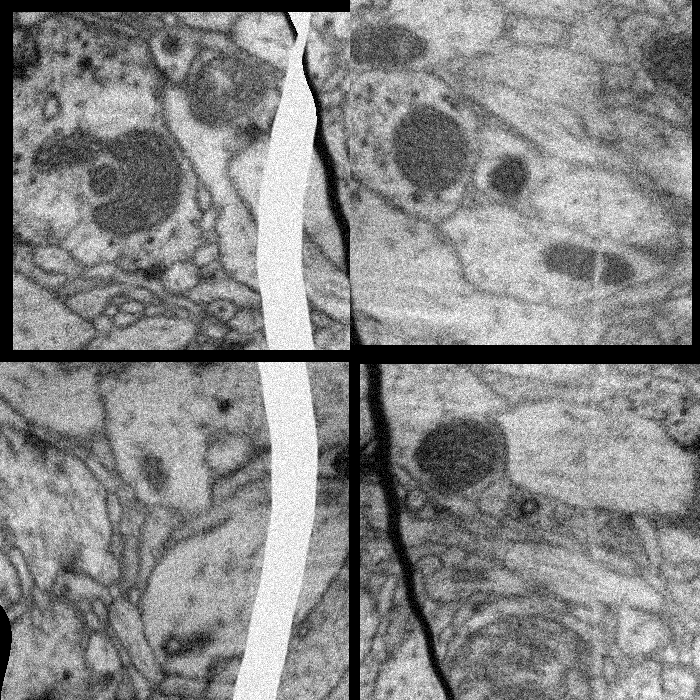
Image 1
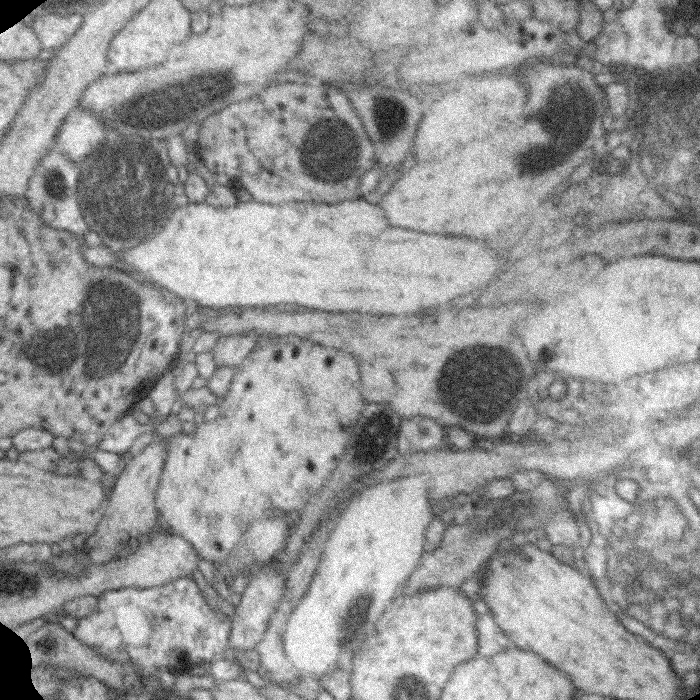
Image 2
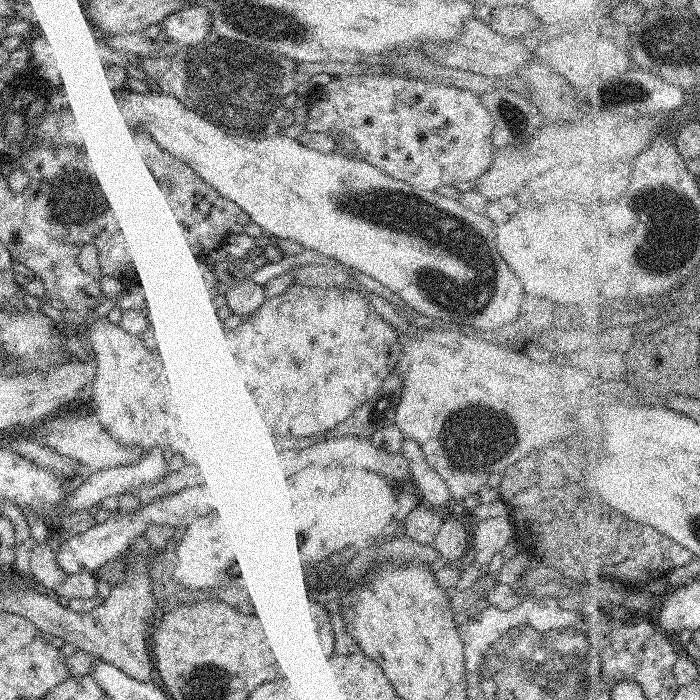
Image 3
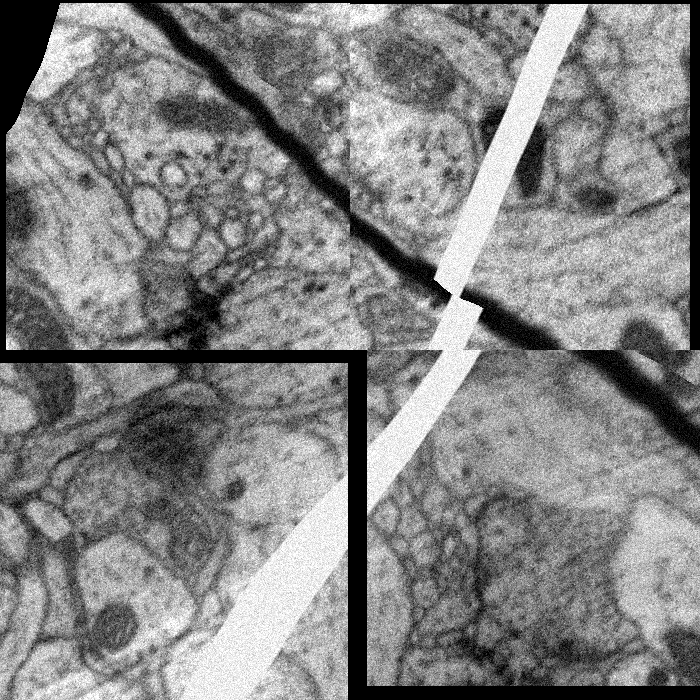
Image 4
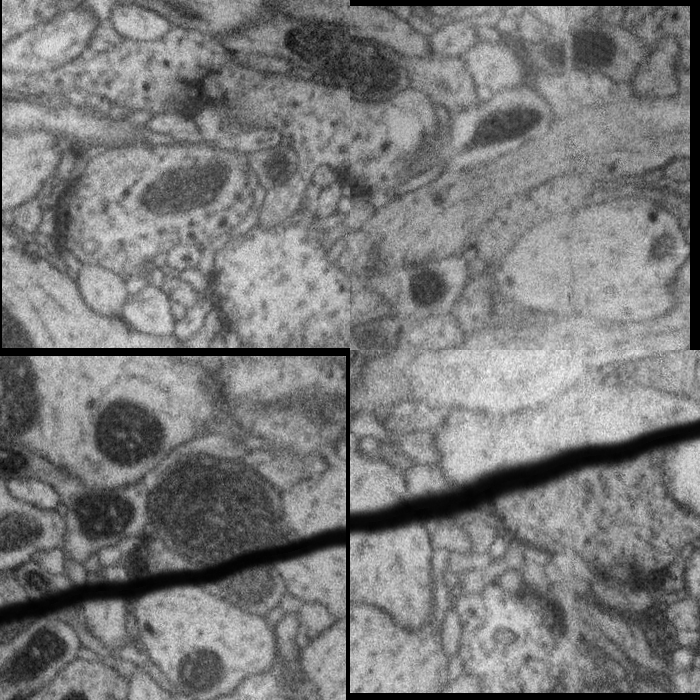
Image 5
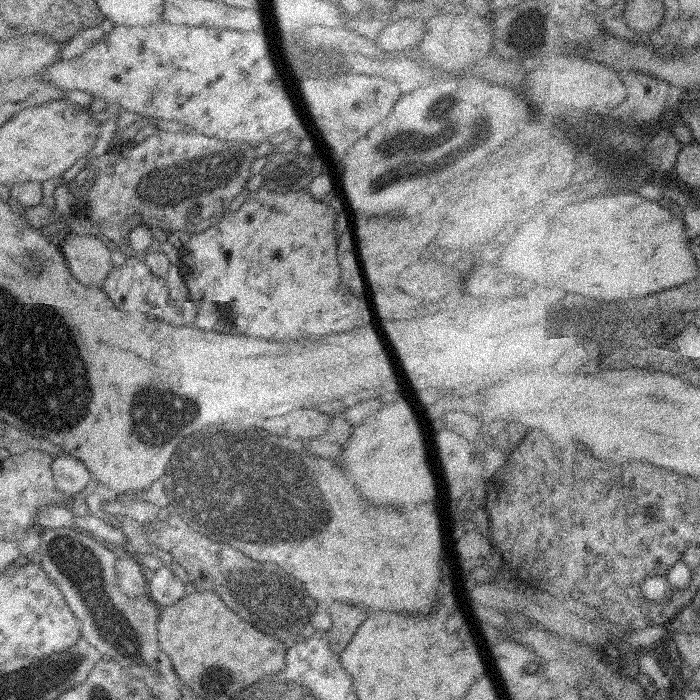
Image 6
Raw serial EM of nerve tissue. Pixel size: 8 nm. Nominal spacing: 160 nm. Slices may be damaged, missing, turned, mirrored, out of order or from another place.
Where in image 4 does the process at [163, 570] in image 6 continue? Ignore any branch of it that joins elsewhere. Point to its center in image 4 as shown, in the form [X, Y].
[46, 521]

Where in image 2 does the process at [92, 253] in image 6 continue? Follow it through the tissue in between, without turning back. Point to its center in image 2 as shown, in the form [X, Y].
[282, 418]

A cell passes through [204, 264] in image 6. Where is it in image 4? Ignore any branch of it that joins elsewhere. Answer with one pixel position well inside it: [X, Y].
[308, 241]

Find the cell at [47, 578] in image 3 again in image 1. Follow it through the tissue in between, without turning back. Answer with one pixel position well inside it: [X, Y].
[125, 621]

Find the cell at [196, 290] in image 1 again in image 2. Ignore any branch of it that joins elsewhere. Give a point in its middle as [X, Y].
[235, 351]

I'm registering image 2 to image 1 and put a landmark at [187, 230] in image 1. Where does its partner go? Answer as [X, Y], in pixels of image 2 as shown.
[157, 336]

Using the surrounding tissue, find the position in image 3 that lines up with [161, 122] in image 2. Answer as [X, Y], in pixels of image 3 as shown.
[306, 54]

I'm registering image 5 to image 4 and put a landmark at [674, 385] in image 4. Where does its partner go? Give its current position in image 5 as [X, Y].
[632, 266]

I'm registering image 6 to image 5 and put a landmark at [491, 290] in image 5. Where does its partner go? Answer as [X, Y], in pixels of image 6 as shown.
[464, 276]

